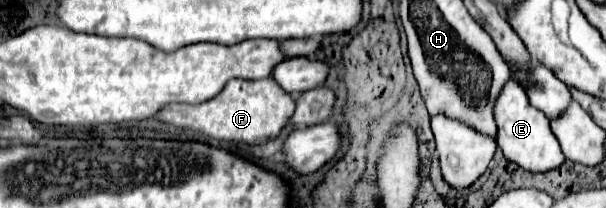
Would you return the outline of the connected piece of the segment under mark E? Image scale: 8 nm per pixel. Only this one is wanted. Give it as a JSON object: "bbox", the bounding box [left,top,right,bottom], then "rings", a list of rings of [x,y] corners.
{"bbox":[496,82,566,172],"rings":[[[508,82],[504,86],[500,98],[496,100],[496,124],[498,124],[498,146],[510,162],[516,162],[520,168],[528,172],[548,172],[560,168],[566,162],[566,156],[560,150],[558,138],[550,130],[550,120],[530,106],[524,88],[516,86],[516,82]]]}

